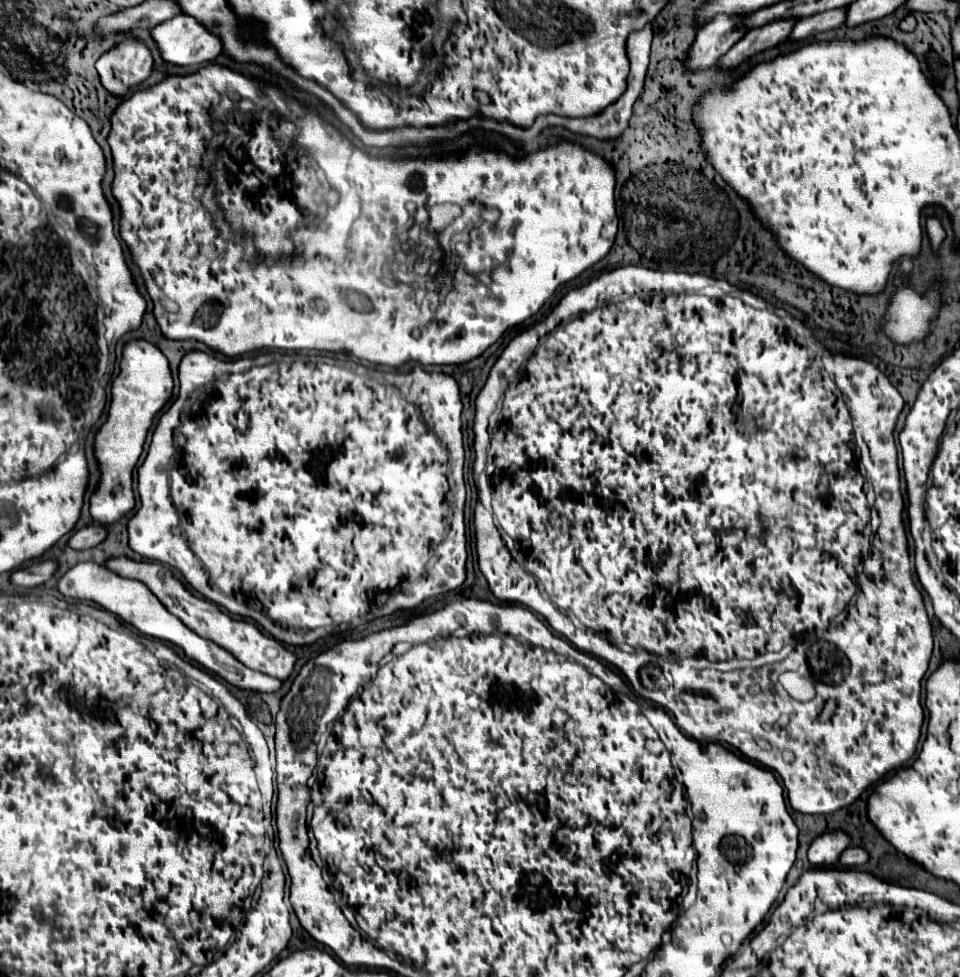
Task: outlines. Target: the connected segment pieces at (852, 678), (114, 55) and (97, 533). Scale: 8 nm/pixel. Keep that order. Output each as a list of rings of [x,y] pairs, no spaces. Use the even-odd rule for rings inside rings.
[[[626,265],[601,274],[587,286],[569,290],[541,324],[513,338],[491,368],[487,384],[484,384],[475,399],[475,406],[475,461],[472,472],[475,478],[484,470],[489,472],[489,478],[493,482],[495,514],[493,524],[493,514],[485,510],[485,506],[477,504],[475,508],[473,524],[477,532],[477,558],[491,592],[499,600],[517,602],[531,608],[533,612],[539,612],[547,618],[549,626],[557,634],[565,636],[575,648],[615,666],[631,682],[633,690],[641,698],[651,700],[673,714],[677,726],[687,736],[695,738],[697,742],[729,744],[743,752],[747,760],[775,770],[783,778],[783,784],[789,792],[789,802],[797,812],[831,814],[843,806],[849,806],[861,796],[865,788],[881,780],[893,768],[903,766],[915,754],[923,726],[921,678],[925,676],[929,666],[933,634],[923,596],[913,582],[907,534],[903,524],[903,494],[893,435],[897,418],[903,410],[903,398],[881,370],[861,358],[847,358],[845,355],[829,352],[815,340],[813,332],[799,319],[782,308],[778,308],[775,316],[767,301],[729,284],[726,280],[706,274],[649,270],[645,266]],[[495,410],[497,420],[493,418],[493,428],[489,428],[489,418]],[[851,420],[855,424],[855,432],[861,434],[865,444],[869,446],[875,466],[871,478],[875,488],[875,508],[881,526],[877,528],[873,542],[869,524],[871,510],[865,498],[867,484],[865,476],[861,474]],[[495,526],[505,536],[505,542]],[[507,546],[511,550],[521,550],[521,554],[525,554],[525,562],[519,564],[511,556]],[[867,556],[871,558],[871,574],[865,566]],[[785,646],[793,646],[793,652],[789,654],[789,658],[783,660],[783,670],[797,670],[801,676],[809,678],[815,684],[817,696],[811,702],[795,702],[783,690],[783,686],[777,686],[777,694],[769,694],[765,688],[743,688],[731,692],[719,690],[741,688],[741,684],[733,684],[733,680],[729,680],[731,676],[723,672],[683,670],[679,666],[679,660],[683,658],[707,658],[711,662],[729,658],[755,658],[763,652],[779,652]],[[671,660],[673,672],[677,672],[675,686],[681,688],[673,688],[673,672],[669,672]],[[827,700],[833,700],[837,708],[829,722],[821,722],[819,716]],[[781,716],[789,716],[789,722],[779,722]],[[755,734],[765,738],[771,748],[761,750],[755,742]]]
[[[133,38],[121,40],[117,48],[105,52],[97,60],[97,72],[107,92],[123,98],[131,86],[141,84],[149,78],[153,68],[151,52]]]
[[[89,524],[89,526],[77,530],[77,532],[71,536],[69,542],[67,542],[67,546],[73,548],[73,550],[87,550],[87,548],[93,548],[93,546],[97,546],[99,542],[103,542],[103,540],[105,540],[105,534],[107,534],[107,532],[105,532],[103,526],[99,526],[99,524]]]

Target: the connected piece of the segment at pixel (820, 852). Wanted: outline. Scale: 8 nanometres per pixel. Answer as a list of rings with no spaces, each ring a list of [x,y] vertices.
[[[831,832],[823,834],[813,840],[807,852],[807,860],[813,866],[835,866],[837,864],[837,854],[849,846],[849,836],[845,832]]]

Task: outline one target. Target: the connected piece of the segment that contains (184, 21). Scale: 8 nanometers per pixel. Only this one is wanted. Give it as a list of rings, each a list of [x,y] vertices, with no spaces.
[[[183,14],[155,26],[151,38],[157,44],[161,58],[175,66],[205,64],[221,54],[217,38],[213,38],[205,26],[193,22],[193,18],[185,18]]]

